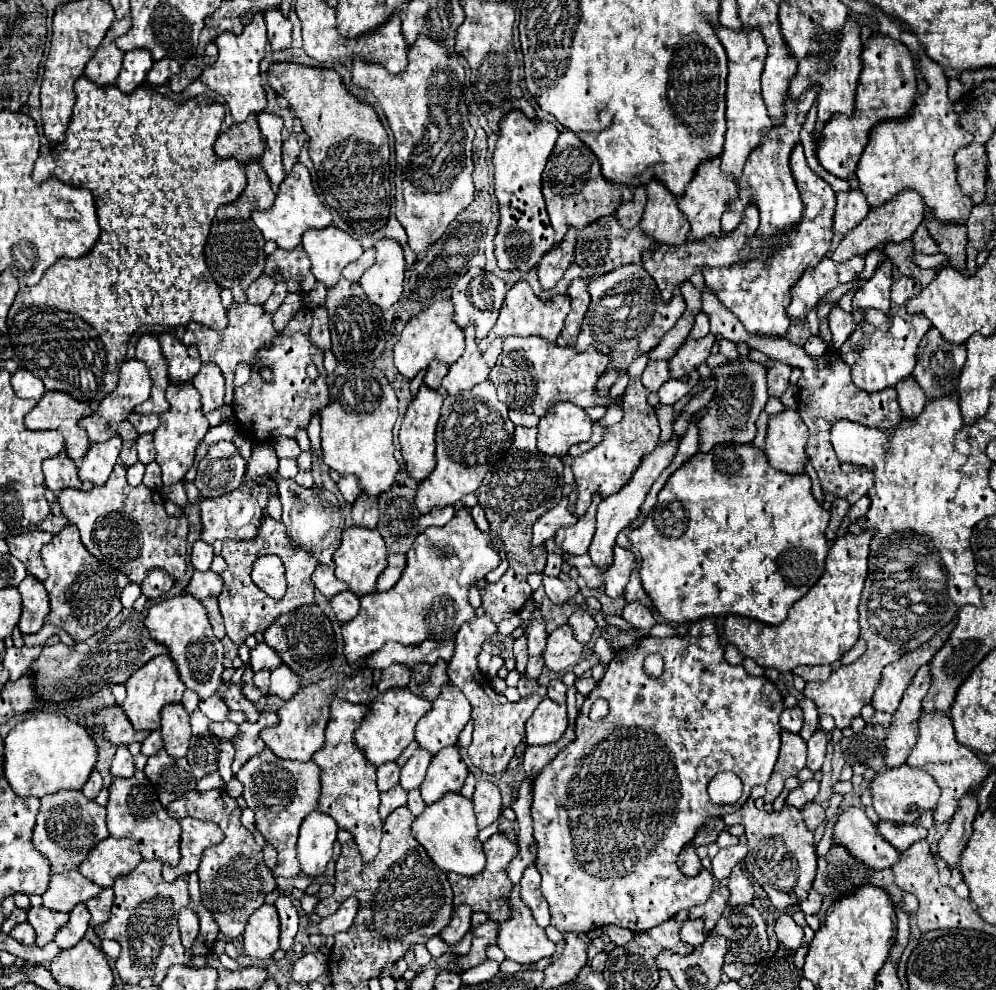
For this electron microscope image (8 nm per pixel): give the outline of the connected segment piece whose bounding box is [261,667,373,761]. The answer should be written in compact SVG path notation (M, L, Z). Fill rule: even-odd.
M361 669L355 675L331 675L329 679L323 679L319 683L307 685L295 693L285 705L277 711L279 715L279 725L271 729L261 731L261 739L265 745L281 759L295 759L295 761L311 761L313 753L323 747L323 733L327 725L327 707L333 699L349 699L353 703L367 703L369 701L369 691L373 685L373 673L371 669Z

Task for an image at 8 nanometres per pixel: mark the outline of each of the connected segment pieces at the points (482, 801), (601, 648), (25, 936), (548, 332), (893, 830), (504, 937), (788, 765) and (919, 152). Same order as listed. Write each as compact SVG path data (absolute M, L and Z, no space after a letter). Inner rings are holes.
M487 779L477 781L475 793L473 793L473 805L475 805L479 829L497 821L501 815L501 791L499 791L499 787Z
M599 635L597 637L597 641L595 641L595 645L593 645L593 651L601 657L601 663L603 665L607 665L611 659L613 659L613 653L611 653L611 649L609 649L609 645L607 645L607 641Z
M27 921L15 925L13 931L11 931L11 937L15 937L17 941L21 941L25 945L33 945L35 943L35 933L33 933L33 929L31 929L31 925Z
M521 279L507 291L507 297L505 297L499 317L497 317L497 325L489 333L489 339L509 337L509 335L521 335L521 337L539 335L539 337L545 337L547 341L555 343L557 335L563 329L563 319L567 317L567 313L569 313L569 297L555 295L553 299L539 299L533 293L533 289L529 287L529 283L525 279Z
M879 821L877 825L879 835L889 841L891 845L895 845L895 849L905 851L907 847L911 847L915 841L925 839L927 837L927 829L925 827L913 827L913 825L895 825L891 821Z
M520 884L513 885L511 895L505 899L511 901L511 917L499 923L497 947L505 953L507 959L517 963L535 963L547 955L553 955L555 943L549 941L545 929L535 923L533 913L520 897L520 890Z
M781 731L781 751L779 751L775 769L771 773L771 779L765 785L767 787L765 803L773 803L775 797L781 793L785 779L791 775L797 775L805 767L805 751L807 751L807 745L801 735Z
M921 49L919 71L927 83L925 93L921 93L907 117L881 121L869 133L869 143L857 165L859 189L865 193L869 207L877 207L893 199L901 189L913 187L921 193L929 211L941 221L965 223L973 201L957 187L955 161L953 155L959 147L969 145L973 135L959 125L959 115L953 111L953 103L947 97L947 77L943 67Z

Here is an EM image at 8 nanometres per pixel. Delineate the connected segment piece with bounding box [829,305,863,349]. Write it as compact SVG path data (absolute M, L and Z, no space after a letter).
M835 305L829 311L829 327L833 333L833 349L839 349L843 341L851 335L851 331L857 327L857 323L863 319L863 311L843 311L839 305Z

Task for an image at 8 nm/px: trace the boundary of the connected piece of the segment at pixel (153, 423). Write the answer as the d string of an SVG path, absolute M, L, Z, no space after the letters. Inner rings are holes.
M131 411L127 419L135 425L135 429L139 433L153 433L159 425L159 417L153 415L153 413L135 413L135 411Z

